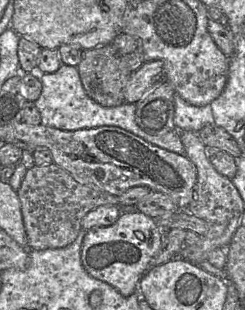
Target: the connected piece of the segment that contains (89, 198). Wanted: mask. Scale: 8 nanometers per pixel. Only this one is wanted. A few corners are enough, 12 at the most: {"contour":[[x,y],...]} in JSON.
{"contour":[[50,162],[17,194],[27,248],[63,248],[118,197]]}

